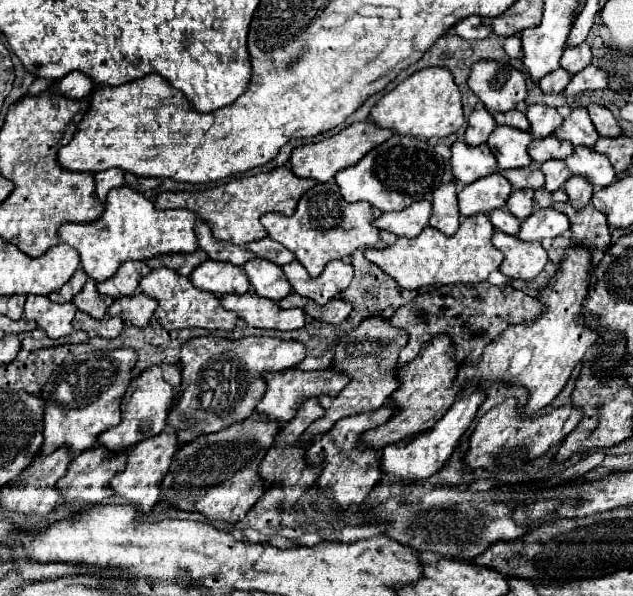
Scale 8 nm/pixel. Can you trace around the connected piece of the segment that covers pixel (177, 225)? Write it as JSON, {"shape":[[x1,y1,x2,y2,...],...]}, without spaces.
{"shape":[[116,187,108,193,100,219,90,223,64,223,58,229,62,243,72,245,80,253,82,269,94,281,106,281,118,267,130,259,148,261,156,255,194,253,198,239,194,235,196,215,188,209,156,211,154,205,132,187]]}

